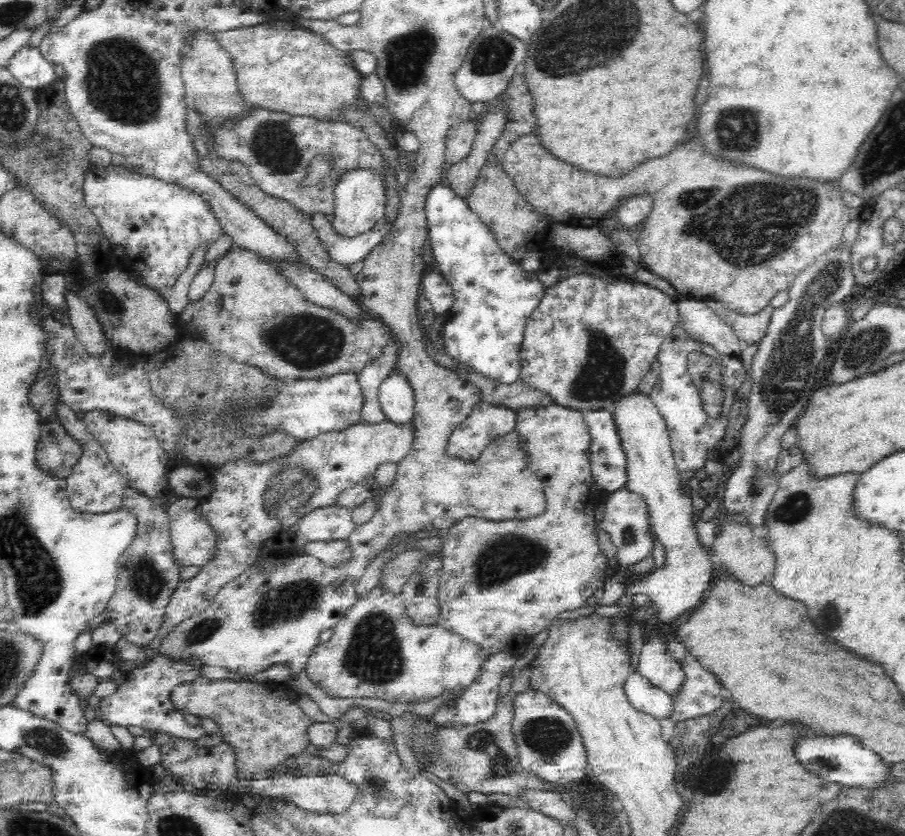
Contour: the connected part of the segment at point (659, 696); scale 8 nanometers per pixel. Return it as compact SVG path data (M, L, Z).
M633 672L625 680L625 694L630 705L640 713L664 722L672 712L672 698L665 690L650 684L643 676Z

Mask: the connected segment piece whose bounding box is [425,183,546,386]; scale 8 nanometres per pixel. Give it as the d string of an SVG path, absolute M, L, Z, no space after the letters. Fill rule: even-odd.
M444 183L434 185L428 192L425 202L432 256L436 258L438 270L451 287L454 297L448 313L448 322L442 332L445 354L460 364L472 367L483 377L492 378L501 386L510 385L520 377L519 353L526 324L542 300L546 288L538 280L536 273L522 271L520 263L503 252L490 228L485 226L464 202L459 203L457 194L450 186Z

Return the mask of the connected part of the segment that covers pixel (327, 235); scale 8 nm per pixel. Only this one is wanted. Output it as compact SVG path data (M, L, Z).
M315 215L312 217L312 227L316 232L322 251L328 258L336 264L349 267L372 253L372 250L379 246L384 236L392 230L393 222L383 219L379 221L371 230L364 234L348 238L341 236L333 230L333 225L328 222L325 215Z

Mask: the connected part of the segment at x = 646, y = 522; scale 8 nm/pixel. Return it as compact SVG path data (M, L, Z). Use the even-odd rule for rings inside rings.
M624 485L606 498L605 504L601 528L611 536L612 544L616 546L618 565L622 568L628 568L638 564L646 556L650 556L654 550L654 544L658 544L660 539L657 538L656 533L654 534L646 501Z

